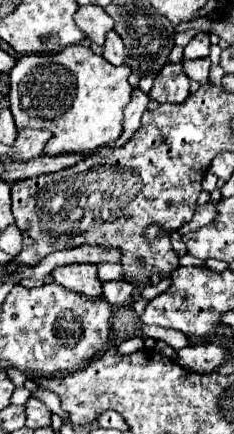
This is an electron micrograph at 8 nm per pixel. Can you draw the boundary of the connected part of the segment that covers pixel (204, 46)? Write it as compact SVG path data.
M199 33L195 39L191 39L191 43L185 47L185 59L203 59L209 57L209 35L207 33Z

